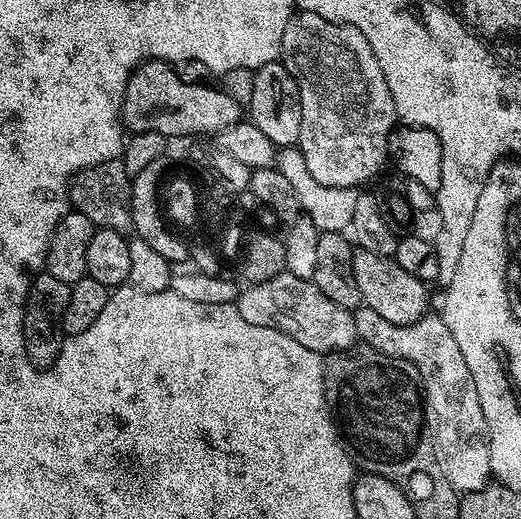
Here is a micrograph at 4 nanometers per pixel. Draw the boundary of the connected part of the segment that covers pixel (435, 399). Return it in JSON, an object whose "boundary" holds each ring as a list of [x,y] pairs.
{"boundary":[[[365,307],[353,310],[353,314],[354,332],[366,340],[363,342],[369,348],[395,362],[415,365],[422,379],[424,421],[440,446],[442,470],[451,487],[462,495],[486,488],[492,477],[488,423],[484,423],[484,410],[480,408],[480,395],[476,395],[476,383],[472,383],[472,371],[468,371],[460,346],[452,339],[452,331],[448,331],[442,316],[427,315],[410,325],[397,325]]]}

